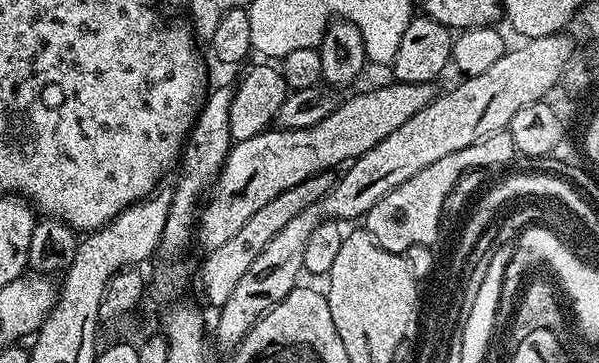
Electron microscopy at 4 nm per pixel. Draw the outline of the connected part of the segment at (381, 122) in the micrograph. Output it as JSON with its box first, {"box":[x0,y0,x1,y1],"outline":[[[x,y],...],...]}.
{"box":[196,80,435,251],"outline":[[[393,80],[390,83],[390,86],[377,86],[374,90],[351,95],[311,128],[270,128],[251,136],[251,140],[234,142],[221,175],[213,183],[207,201],[200,207],[196,241],[201,241],[206,251],[219,248],[231,240],[231,236],[235,236],[235,232],[239,232],[239,228],[243,228],[243,224],[247,224],[247,220],[267,204],[267,200],[275,200],[279,192],[287,192],[287,188],[295,188],[295,184],[319,172],[363,156],[363,152],[375,148],[383,136],[391,136],[399,124],[407,124],[415,112],[423,112],[435,97],[435,86],[431,82],[411,84]]]}

